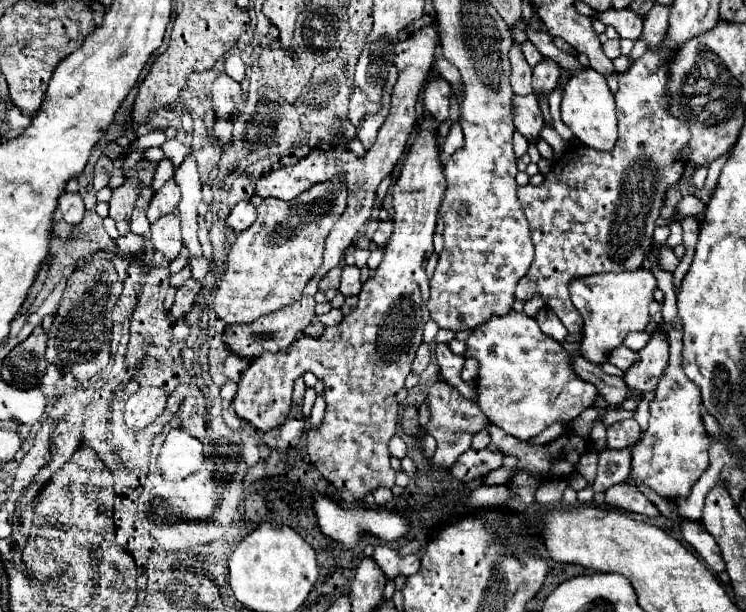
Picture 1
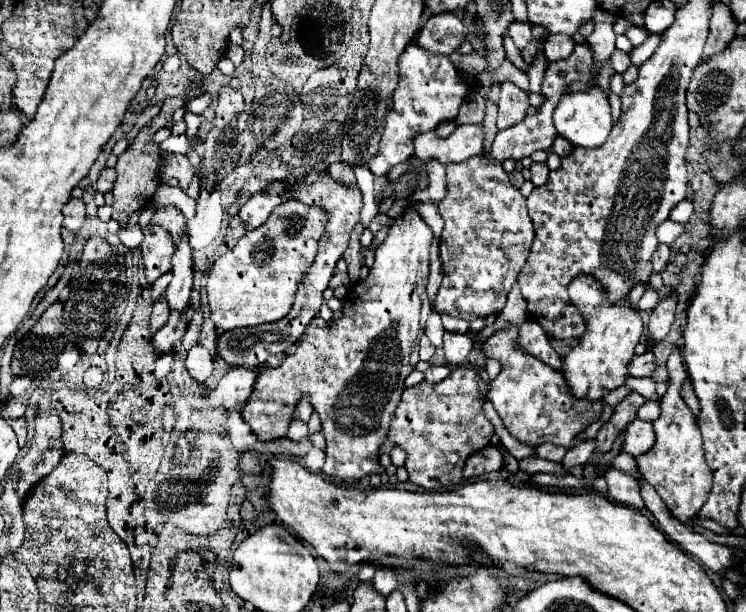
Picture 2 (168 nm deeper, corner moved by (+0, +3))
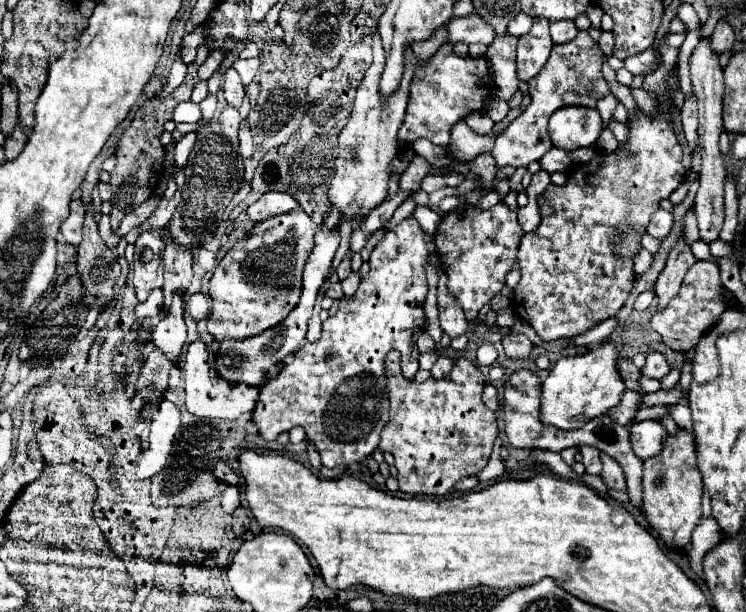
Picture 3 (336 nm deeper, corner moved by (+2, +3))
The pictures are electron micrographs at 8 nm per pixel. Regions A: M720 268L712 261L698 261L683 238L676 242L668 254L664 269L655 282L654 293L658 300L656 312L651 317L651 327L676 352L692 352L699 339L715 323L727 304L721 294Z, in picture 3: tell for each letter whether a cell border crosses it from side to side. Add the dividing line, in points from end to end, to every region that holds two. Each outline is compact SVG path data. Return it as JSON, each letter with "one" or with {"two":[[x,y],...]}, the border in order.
{"A":{"two":[[697,262],[686,271],[680,289],[675,296],[662,310],[656,312]]}}

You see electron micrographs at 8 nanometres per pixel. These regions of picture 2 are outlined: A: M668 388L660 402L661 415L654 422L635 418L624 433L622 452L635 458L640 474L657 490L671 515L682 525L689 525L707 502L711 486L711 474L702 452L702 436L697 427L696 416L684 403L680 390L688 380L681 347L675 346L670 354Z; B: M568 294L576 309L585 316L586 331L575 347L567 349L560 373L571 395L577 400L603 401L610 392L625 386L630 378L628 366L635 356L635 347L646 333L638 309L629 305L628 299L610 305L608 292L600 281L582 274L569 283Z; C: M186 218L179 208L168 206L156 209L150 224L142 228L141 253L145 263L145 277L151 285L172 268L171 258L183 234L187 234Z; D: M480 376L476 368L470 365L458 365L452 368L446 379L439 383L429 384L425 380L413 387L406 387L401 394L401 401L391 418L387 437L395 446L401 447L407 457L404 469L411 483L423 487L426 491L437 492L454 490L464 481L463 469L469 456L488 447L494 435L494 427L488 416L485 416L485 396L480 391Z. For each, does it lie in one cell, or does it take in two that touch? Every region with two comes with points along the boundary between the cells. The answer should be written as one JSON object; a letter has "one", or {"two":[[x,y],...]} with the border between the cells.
{"A":{"two":[[652,422],[655,433],[654,443],[648,451],[635,458]]},"B":"one","C":{"two":[[150,224],[156,224],[161,227],[172,239],[175,247]]},"D":"one"}

